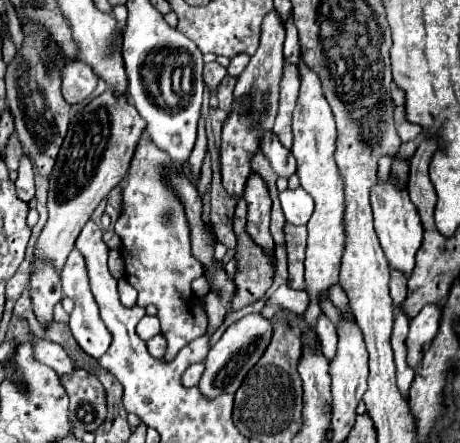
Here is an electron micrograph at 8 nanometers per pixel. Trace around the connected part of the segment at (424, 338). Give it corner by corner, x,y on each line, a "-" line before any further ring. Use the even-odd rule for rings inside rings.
427,305
421,309
417,317
409,321
409,363
411,367
417,367
417,363
423,359
423,347
431,343
431,339
439,331
439,319
441,319
441,307

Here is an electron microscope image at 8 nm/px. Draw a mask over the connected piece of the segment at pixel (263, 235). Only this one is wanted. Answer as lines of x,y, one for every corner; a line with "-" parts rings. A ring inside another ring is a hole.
251,173
245,193
243,193
249,211
247,211
247,233
249,237
271,257
275,249
275,241
269,233
269,213
271,213
271,197
267,191
265,181
257,175

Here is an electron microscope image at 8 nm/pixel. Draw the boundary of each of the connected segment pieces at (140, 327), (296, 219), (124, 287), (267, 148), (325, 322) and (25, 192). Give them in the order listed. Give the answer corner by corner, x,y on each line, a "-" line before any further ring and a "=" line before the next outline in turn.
143,317
143,321
137,323
137,335
143,341
147,341
147,339
159,335
159,333
161,333
161,329
159,329
159,319
157,317
=
287,189
279,195
285,219
293,225
307,225
311,213
313,213
313,197
303,189
=
121,279
119,281
119,295
121,295
121,303
123,305
135,305
135,299
137,299
137,291
125,281
125,279
=
269,131
265,137
263,137
263,143
261,143
261,151
263,155
271,161
273,169
277,175
283,175
283,177
289,177
295,173
297,169
297,163
295,163
295,157
291,155
289,149
285,149
273,135
273,131
=
325,315
317,323
317,335
319,335
323,355
331,361
335,357
335,353
337,353
337,331
335,331
333,323
=
29,157
21,159
21,167
19,167
19,177
15,181
17,187
17,197
25,203
31,203
31,199
35,197
35,185
33,185
33,167

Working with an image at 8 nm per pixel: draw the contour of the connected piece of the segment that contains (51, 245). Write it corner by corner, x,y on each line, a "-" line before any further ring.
109,89
71,117
69,131
49,177
49,219
37,241
35,259
51,259
57,271
63,269
67,255
75,247
77,235
99,201
125,177
131,155
135,153
135,143
139,141
139,135
143,135
143,129
143,117
135,111
135,105
129,103
127,93
115,95

